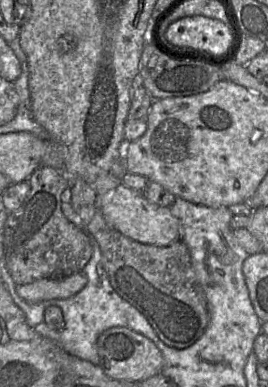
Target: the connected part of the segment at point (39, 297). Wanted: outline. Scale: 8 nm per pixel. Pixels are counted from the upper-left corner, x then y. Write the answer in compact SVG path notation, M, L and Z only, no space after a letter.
M81 271L61 278L45 278L30 284L17 285L17 294L29 303L45 300L67 299L80 292L87 284L87 277Z

